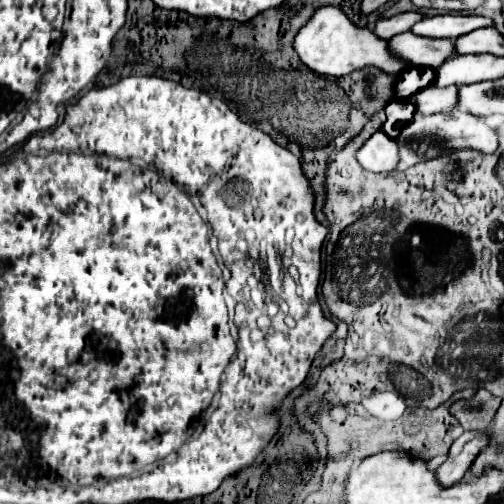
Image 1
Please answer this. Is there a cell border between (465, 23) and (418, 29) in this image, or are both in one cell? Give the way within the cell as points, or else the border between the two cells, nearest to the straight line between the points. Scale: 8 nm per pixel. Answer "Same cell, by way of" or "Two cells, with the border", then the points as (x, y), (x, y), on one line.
Same cell, by way of (442, 28)

